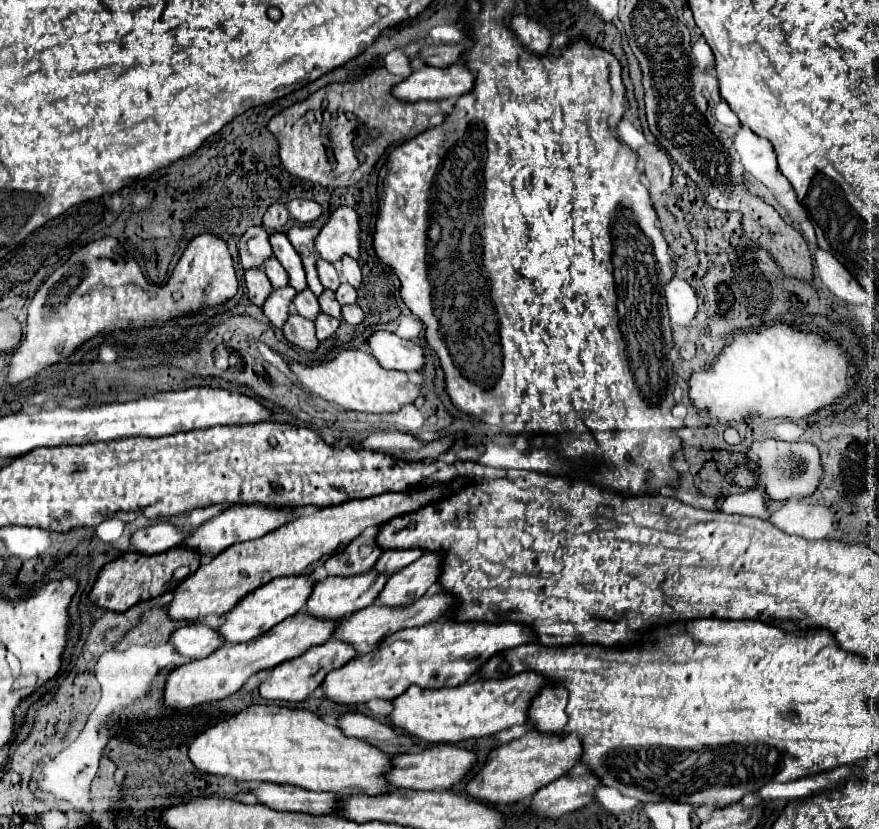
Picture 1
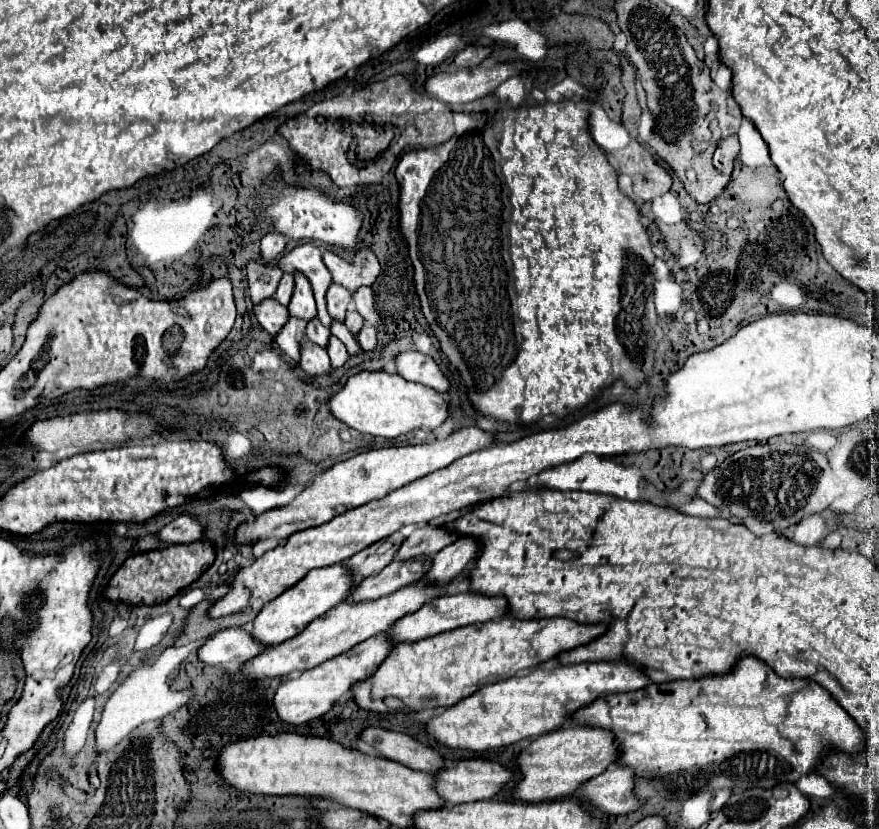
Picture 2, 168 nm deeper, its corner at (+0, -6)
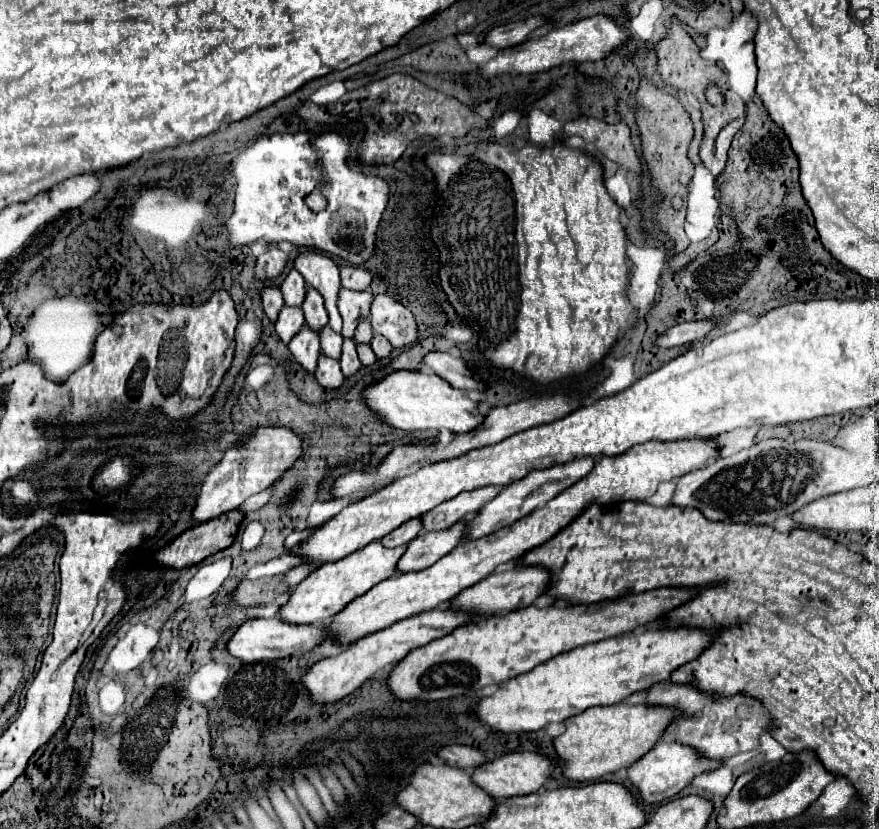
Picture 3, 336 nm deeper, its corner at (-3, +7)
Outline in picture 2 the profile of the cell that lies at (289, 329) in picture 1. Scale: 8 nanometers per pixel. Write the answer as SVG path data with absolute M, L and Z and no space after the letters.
M305 341L303 349L301 349L301 363L299 367L309 373L309 375L327 375L331 373L331 363L329 363L329 355L327 351L321 351L321 347Z

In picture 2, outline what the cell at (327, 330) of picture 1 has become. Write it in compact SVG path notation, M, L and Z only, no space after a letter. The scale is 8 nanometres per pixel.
M331 337L331 339L329 339L327 353L329 353L329 357L331 357L331 365L333 365L333 369L343 367L343 365L347 363L347 359L349 359L349 355L347 355L347 351L345 351L345 345L343 345L337 337Z

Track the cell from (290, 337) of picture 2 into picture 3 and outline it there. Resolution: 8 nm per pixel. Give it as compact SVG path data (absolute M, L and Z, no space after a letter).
M304 324L298 334L292 336L292 342L288 344L292 356L296 358L298 364L302 364L308 372L316 370L316 360L320 354L320 338L318 334L312 334L312 330L308 330L308 324Z

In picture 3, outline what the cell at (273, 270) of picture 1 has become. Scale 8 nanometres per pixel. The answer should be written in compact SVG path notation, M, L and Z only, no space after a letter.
M290 268L290 272L286 274L280 290L282 290L284 302L288 306L300 306L304 302L304 294L306 294L306 282L304 282L304 278L298 270Z

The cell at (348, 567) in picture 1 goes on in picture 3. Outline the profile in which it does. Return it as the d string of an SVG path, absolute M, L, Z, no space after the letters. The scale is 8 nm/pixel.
M412 518L408 522L404 522L404 526L392 530L392 534L386 534L384 538L380 538L382 546L386 548L396 548L396 546L404 546L408 544L412 538L416 538L416 534L420 532L422 524L420 524L420 518Z

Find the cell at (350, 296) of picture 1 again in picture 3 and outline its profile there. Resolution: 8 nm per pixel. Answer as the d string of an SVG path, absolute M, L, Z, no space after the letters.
M364 320L358 324L354 332L354 342L370 342L370 340L372 340L372 328L370 328L370 322Z

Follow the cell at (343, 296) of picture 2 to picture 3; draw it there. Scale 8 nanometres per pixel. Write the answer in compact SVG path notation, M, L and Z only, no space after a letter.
M340 288L340 300L338 300L338 310L344 318L344 328L342 336L352 336L356 330L356 324L362 318L368 318L372 302L372 292L370 290L348 290Z

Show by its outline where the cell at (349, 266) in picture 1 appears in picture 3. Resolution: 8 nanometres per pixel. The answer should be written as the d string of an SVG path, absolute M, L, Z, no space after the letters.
M374 294L370 322L374 332L386 336L394 348L408 348L416 342L416 322L412 312L388 294Z

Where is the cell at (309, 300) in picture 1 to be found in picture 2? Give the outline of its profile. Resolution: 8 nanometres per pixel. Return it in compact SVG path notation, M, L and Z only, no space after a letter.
M313 319L313 323L307 323L307 331L305 331L305 335L307 335L307 339L313 341L315 345L327 349L327 345L329 345L329 337L331 337L331 331L329 331L327 327L323 327L319 319Z

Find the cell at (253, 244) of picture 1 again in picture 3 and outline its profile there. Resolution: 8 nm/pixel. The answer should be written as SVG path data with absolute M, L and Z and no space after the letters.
M264 286L260 296L262 296L262 304L264 304L266 316L268 316L272 322L276 322L276 316L278 316L278 312L280 312L282 304L284 304L280 288L278 288L278 286Z

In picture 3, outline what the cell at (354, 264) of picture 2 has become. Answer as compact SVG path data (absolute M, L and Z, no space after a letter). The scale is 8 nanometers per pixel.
M340 266L342 286L350 290L366 290L372 282L372 272L364 266Z

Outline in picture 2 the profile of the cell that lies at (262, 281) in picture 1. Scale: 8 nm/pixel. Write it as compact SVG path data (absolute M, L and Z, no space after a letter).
M267 299L265 303L261 303L261 307L255 307L255 315L261 327L271 337L275 337L283 329L283 325L289 321L287 307L281 307L281 303L277 303L275 299Z

